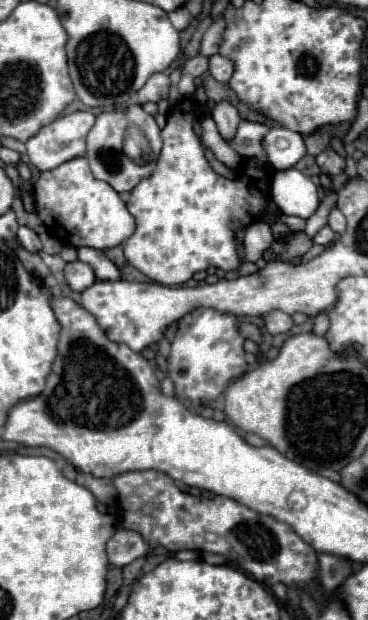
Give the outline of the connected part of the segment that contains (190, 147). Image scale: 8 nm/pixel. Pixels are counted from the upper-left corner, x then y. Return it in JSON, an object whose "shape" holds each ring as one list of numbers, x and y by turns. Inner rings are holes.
{"shape":[[183,99,177,107,171,109,167,117,167,125,161,131,163,137,163,149,157,161,157,169,153,171,151,177,141,181,133,191,127,201,129,213,135,217,135,233,123,243,125,249,125,259,139,269,143,275,147,275,151,281,161,283,161,285,181,285,187,283,197,271,205,271,211,265,229,271,239,265,239,255,235,251,235,241,233,241,233,231,231,231,231,221,239,221,241,225,249,225,257,213,261,213,267,205,269,199,269,177,273,169,265,161,263,153,263,137,267,133,267,125,261,123,251,123,251,121,241,121,237,127,237,135,231,141,231,147,243,157,243,171,239,175,239,181,225,179,217,175,207,157,203,147,199,145,199,139,193,131,193,121,197,117,197,107,189,103,189,99]]}

